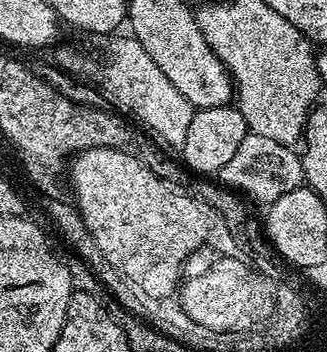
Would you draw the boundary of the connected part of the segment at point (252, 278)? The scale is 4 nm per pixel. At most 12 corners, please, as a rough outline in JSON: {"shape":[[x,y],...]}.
{"shape":[[201,245],[178,303],[226,336],[268,323],[275,291],[244,259]]}

